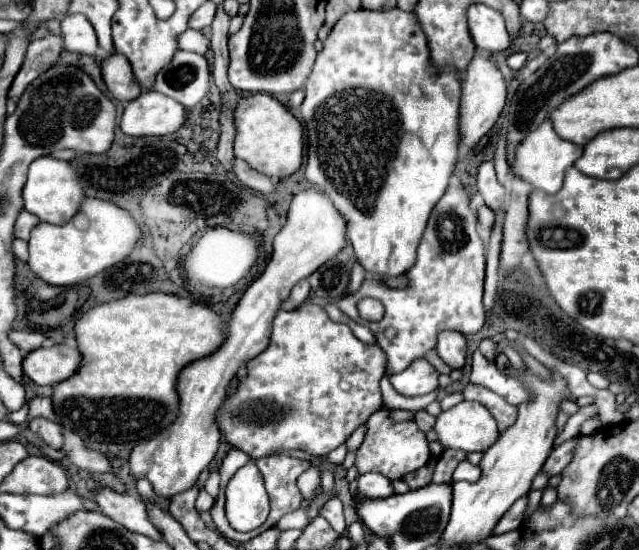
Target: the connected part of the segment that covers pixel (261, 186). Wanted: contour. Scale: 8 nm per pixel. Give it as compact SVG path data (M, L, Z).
M238 158L234 160L234 172L236 172L236 178L244 186L248 186L248 188L252 188L252 190L256 190L260 194L272 194L276 190L276 184L268 176L252 170L246 162L240 162Z

